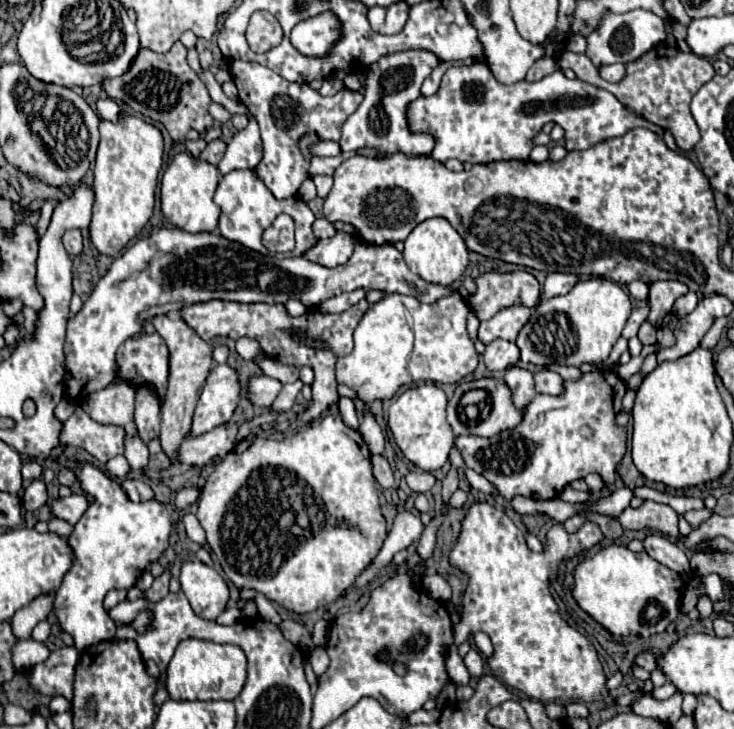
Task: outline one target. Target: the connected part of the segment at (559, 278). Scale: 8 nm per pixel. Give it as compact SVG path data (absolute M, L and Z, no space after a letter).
M552 272L546 276L546 282L542 286L544 298L556 298L564 296L572 290L572 286L578 282L578 276L574 274L562 274L562 272Z

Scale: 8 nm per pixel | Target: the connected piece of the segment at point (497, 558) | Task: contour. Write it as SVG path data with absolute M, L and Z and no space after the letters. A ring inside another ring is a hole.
M486 502L470 504L462 520L462 532L449 554L450 564L460 568L469 578L468 588L463 596L463 614L460 622L453 628L454 644L459 646L477 632L488 634L494 646L494 656L488 660L494 676L514 690L528 694L530 698L538 696L540 702L560 698L594 702L606 698L606 676L602 672L602 664L596 656L594 646L562 620L562 616L558 614L558 606L550 594L550 580L556 574L558 562L592 548L602 538L604 536L594 522L586 522L576 534L568 534L562 524L558 523L547 532L547 547L542 554L536 554L526 546L524 532L502 510L496 510Z

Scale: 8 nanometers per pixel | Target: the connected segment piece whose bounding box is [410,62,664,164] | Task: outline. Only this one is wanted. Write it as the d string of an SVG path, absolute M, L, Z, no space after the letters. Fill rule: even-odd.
M474 62L472 66L452 66L440 84L440 90L430 98L418 98L410 106L410 118L412 118L412 130L432 130L432 136L436 138L436 146L432 150L432 156L440 162L446 162L448 158L456 158L460 162L470 164L488 164L496 160L526 160L532 150L532 138L542 130L546 122L556 122L562 126L565 132L565 148L567 151L586 150L588 146L594 146L602 140L622 136L632 128L648 128L654 130L654 134L662 136L664 130L638 114L624 108L610 92L588 84L578 78L566 78L560 70L550 74L548 78L542 78L540 82L516 82L516 84L500 84L488 64Z

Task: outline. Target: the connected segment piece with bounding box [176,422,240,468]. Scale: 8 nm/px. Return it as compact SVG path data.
M228 422L228 424L216 426L206 434L186 438L176 454L176 460L180 464L192 464L196 468L202 468L218 458L224 458L236 446L238 428L240 424Z

